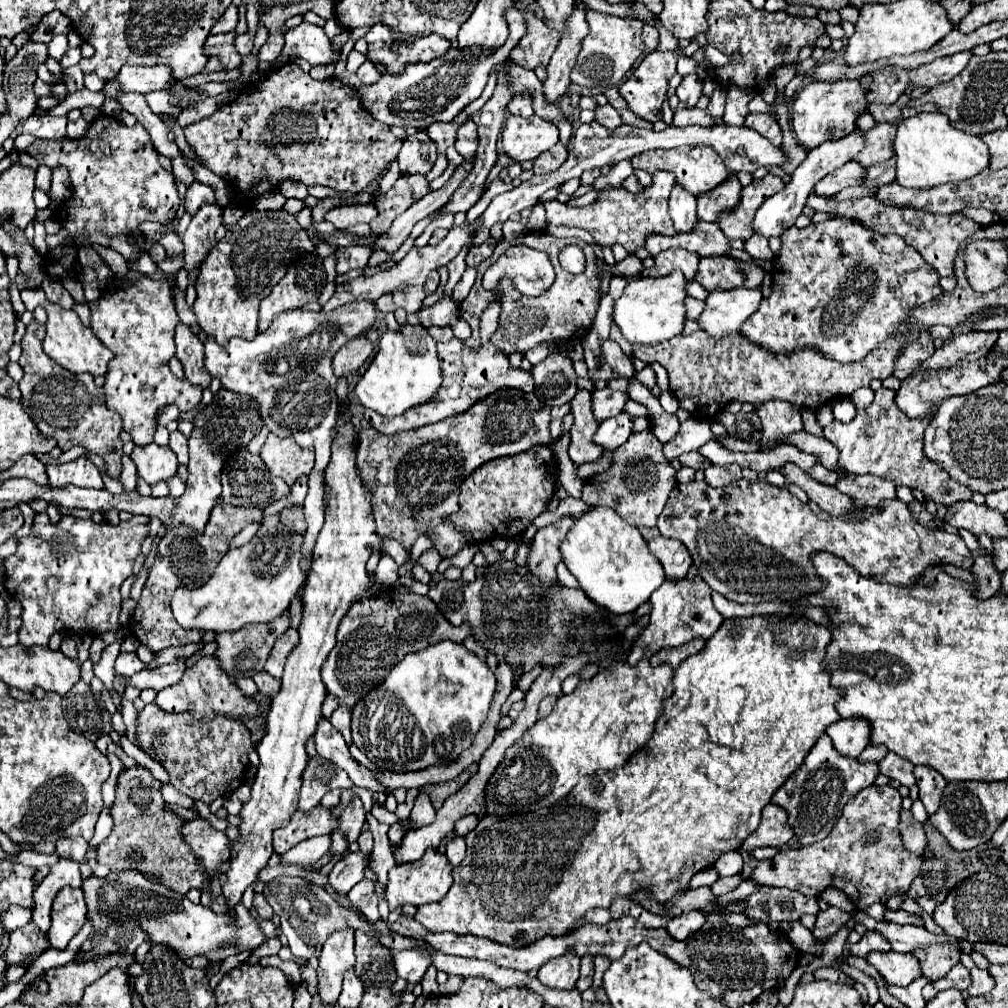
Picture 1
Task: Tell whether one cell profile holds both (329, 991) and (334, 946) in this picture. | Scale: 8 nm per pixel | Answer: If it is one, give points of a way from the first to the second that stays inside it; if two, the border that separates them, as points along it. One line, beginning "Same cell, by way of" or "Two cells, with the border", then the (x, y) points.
Same cell, by way of (331, 970)

